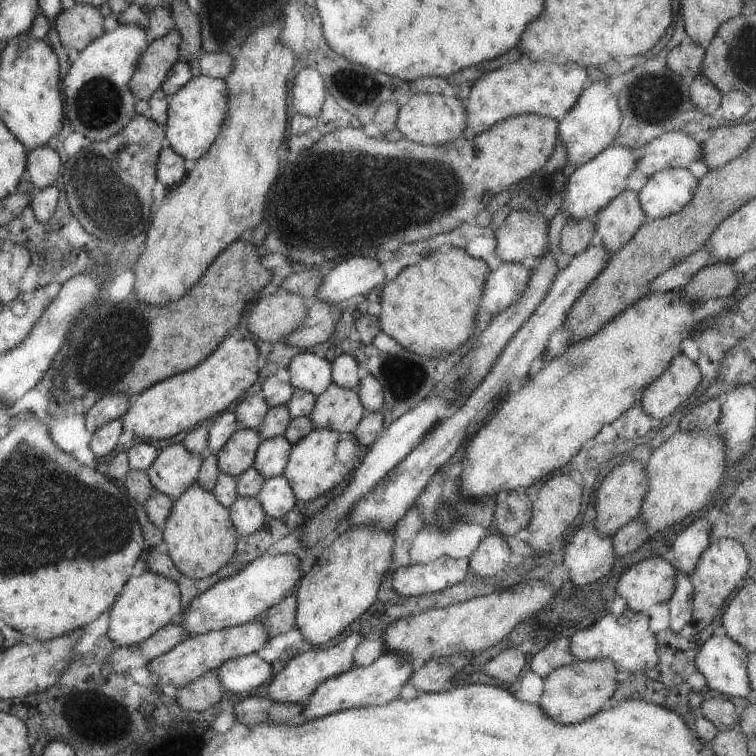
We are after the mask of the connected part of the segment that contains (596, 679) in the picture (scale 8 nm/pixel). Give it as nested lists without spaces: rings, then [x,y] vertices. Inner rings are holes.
[[[577,659],[569,665],[558,667],[542,679],[542,696],[536,706],[554,724],[570,726],[584,722],[602,709],[603,704],[614,694],[618,684],[615,682],[615,674],[613,664],[604,659]]]

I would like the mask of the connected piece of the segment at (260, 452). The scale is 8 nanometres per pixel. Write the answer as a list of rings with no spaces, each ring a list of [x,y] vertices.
[[[282,436],[263,439],[254,455],[253,467],[265,480],[280,476],[285,469],[291,445]]]

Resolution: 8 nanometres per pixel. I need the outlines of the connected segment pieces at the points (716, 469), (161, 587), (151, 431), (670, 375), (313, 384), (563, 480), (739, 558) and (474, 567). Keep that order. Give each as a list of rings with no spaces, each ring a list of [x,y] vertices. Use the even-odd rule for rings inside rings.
[[[716,424],[707,429],[676,431],[666,442],[652,451],[643,464],[648,490],[641,509],[633,520],[612,535],[614,556],[635,551],[653,532],[661,532],[674,522],[708,506],[714,493],[720,490],[725,461],[724,439],[716,432]]]
[[[159,542],[157,546],[149,548],[143,556],[149,569],[141,576],[131,576],[128,582],[125,582],[113,605],[108,609],[110,620],[106,635],[114,646],[128,646],[146,640],[151,634],[179,616],[183,610],[179,588],[176,584],[181,575],[170,562],[165,544]]]
[[[227,336],[200,364],[170,378],[165,378],[153,384],[147,391],[135,396],[125,413],[118,419],[122,425],[122,432],[131,432],[135,438],[153,443],[158,440],[169,439],[179,432],[185,433],[198,426],[199,422],[231,409],[235,403],[244,397],[247,389],[256,388],[257,358],[258,351],[252,341],[244,338],[236,340]]]
[[[678,353],[643,391],[637,404],[653,419],[667,419],[699,385],[700,375],[693,361]]]
[[[311,350],[295,355],[286,369],[289,372],[289,384],[294,390],[300,389],[315,397],[324,392],[331,383],[330,362],[321,359]]]
[[[557,474],[557,476],[551,476],[539,488],[537,498],[532,502],[528,526],[519,530],[514,538],[521,540],[533,553],[545,554],[550,545],[563,534],[563,531],[579,514],[579,510],[581,510],[581,492],[582,488],[568,475]]]
[[[721,536],[711,541],[699,556],[693,571],[688,575],[692,585],[690,599],[692,612],[689,623],[678,634],[688,638],[691,634],[701,632],[707,624],[710,624],[733,592],[741,586],[747,570],[748,559],[741,544]]]
[[[502,535],[485,536],[468,557],[469,572],[480,578],[496,576],[508,568],[510,555],[510,549]]]

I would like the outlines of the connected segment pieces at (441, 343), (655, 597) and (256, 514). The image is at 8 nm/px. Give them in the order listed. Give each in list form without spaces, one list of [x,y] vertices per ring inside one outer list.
[[[452,247],[437,248],[427,252],[423,258],[407,268],[403,268],[393,280],[385,281],[379,292],[379,315],[369,316],[361,313],[353,328],[359,334],[359,342],[369,345],[379,333],[389,336],[400,348],[423,357],[442,357],[445,354],[458,354],[469,343],[471,329],[474,327],[473,315],[481,297],[483,282],[488,276],[488,267],[482,259],[468,256],[463,249]]]
[[[645,558],[619,576],[615,596],[625,600],[629,611],[646,612],[651,606],[666,602],[671,597],[675,576],[676,572],[668,558]]]
[[[238,497],[229,506],[228,512],[230,522],[240,537],[259,530],[266,516],[255,497]]]

